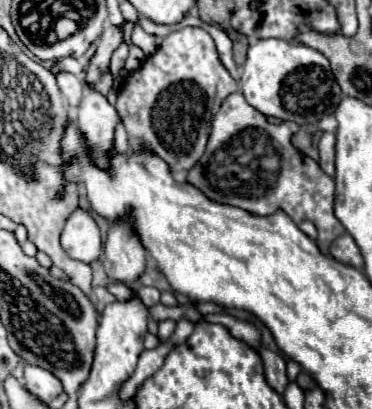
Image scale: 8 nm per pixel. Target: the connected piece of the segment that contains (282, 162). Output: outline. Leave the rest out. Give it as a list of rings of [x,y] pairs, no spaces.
[[[234,92],[222,102],[218,114],[214,116],[206,152],[200,158],[200,162],[188,172],[186,182],[196,186],[200,192],[204,192],[214,202],[228,204],[228,206],[240,206],[242,210],[248,210],[250,214],[256,214],[256,216],[268,216],[268,214],[274,214],[276,210],[284,210],[296,224],[302,220],[314,222],[314,226],[318,228],[316,244],[322,254],[328,254],[328,248],[336,240],[336,236],[346,232],[344,226],[336,220],[334,210],[332,210],[332,206],[334,206],[334,178],[326,176],[320,170],[318,162],[304,156],[292,144],[292,136],[296,132],[298,132],[296,122],[272,124],[272,122],[268,122],[268,118],[264,114],[260,114],[256,108],[248,106],[246,98],[240,92]]]

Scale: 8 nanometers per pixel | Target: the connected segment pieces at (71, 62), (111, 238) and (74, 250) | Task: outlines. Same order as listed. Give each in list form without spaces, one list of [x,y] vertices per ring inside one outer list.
[[[62,58],[58,62],[54,62],[54,72],[70,72],[80,76],[84,72],[84,62],[76,60],[76,58]]]
[[[112,222],[104,244],[104,270],[118,282],[132,282],[144,272],[146,250],[132,234],[132,222]]]
[[[76,208],[70,214],[62,232],[62,248],[70,258],[86,264],[100,258],[100,252],[102,252],[100,228],[90,216],[90,212]]]

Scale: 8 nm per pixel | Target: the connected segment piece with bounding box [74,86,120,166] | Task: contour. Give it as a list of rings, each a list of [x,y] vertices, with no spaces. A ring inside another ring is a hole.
[[[86,86],[86,94],[76,108],[76,128],[84,134],[84,142],[96,150],[96,158],[100,158],[100,166],[104,166],[104,154],[112,150],[114,130],[120,122],[116,108],[108,104],[108,100],[98,94],[94,88]]]

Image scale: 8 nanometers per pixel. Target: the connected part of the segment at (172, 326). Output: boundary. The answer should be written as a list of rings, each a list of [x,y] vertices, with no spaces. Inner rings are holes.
[[[162,320],[160,326],[158,326],[158,334],[156,336],[164,344],[174,334],[174,330],[176,330],[176,322],[174,320]]]

